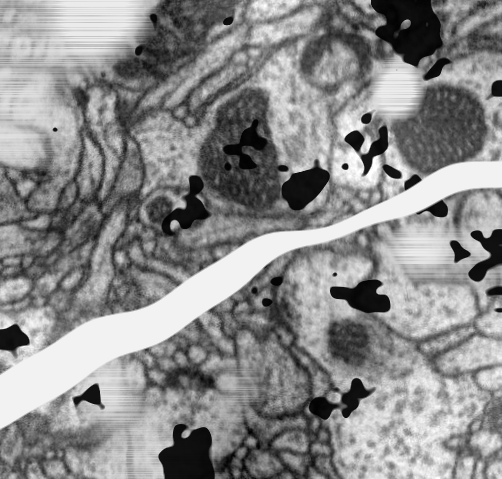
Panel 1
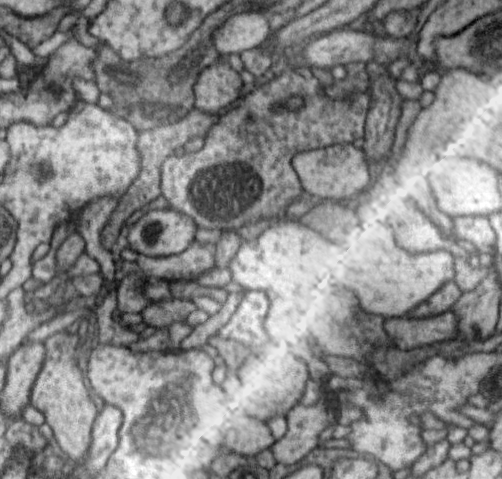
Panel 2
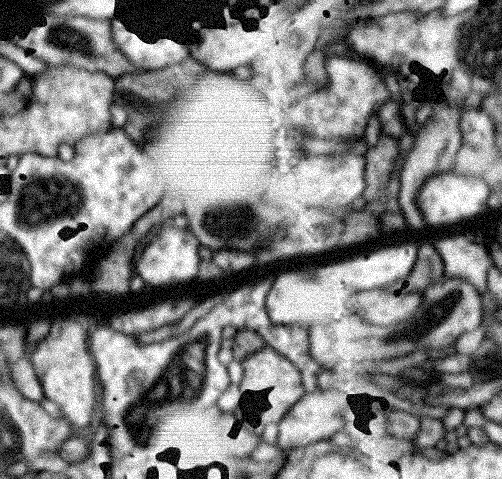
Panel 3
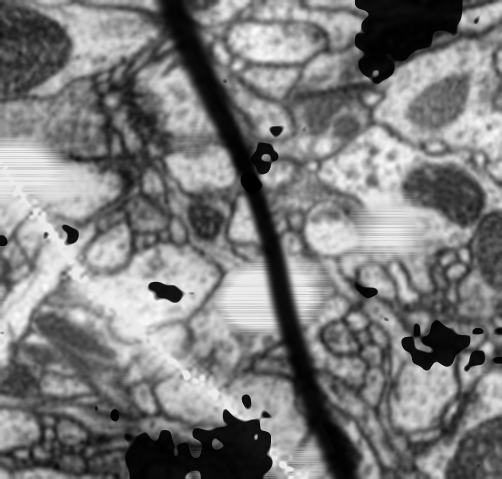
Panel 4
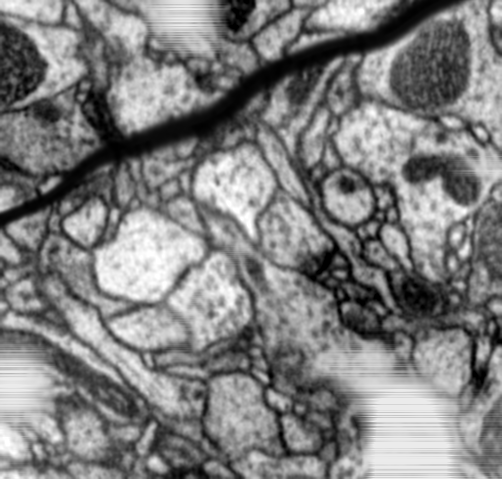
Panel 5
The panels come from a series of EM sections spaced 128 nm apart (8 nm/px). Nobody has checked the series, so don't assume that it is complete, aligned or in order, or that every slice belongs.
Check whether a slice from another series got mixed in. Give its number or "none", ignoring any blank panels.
none

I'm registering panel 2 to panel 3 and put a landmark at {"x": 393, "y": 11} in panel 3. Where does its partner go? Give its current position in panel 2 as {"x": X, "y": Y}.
{"x": 388, "y": 21}

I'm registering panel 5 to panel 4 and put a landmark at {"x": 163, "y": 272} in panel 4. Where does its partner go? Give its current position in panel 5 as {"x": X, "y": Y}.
{"x": 132, "y": 249}

